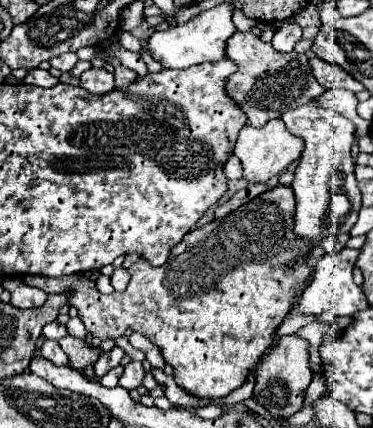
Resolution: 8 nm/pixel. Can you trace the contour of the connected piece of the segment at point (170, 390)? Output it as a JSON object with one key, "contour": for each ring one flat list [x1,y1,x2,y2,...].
{"contour":[[153,370,153,374,155,374,157,382,163,382,165,384,165,396,169,398,171,404,175,404,175,406,195,406,195,404,201,404,203,406,205,404,205,400,199,400,199,398,187,394,183,388,179,388,175,384,173,376,167,376,161,370]]}

